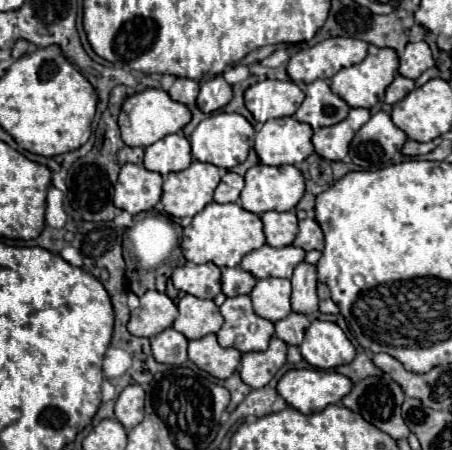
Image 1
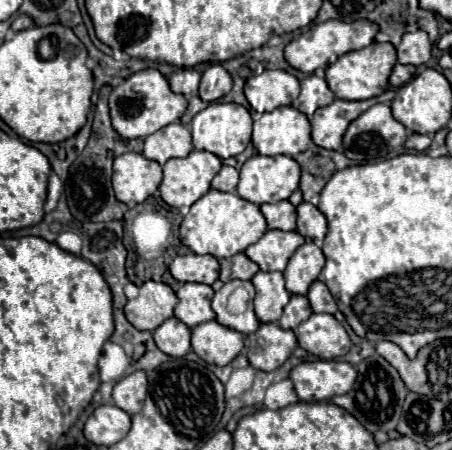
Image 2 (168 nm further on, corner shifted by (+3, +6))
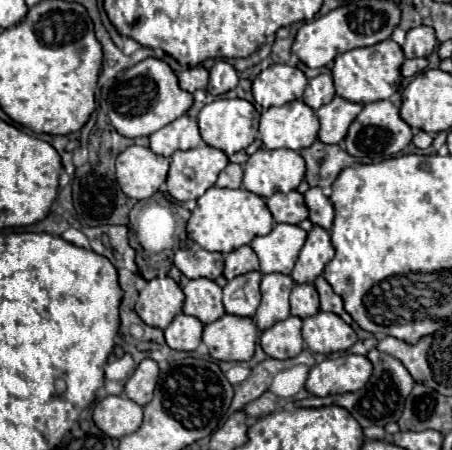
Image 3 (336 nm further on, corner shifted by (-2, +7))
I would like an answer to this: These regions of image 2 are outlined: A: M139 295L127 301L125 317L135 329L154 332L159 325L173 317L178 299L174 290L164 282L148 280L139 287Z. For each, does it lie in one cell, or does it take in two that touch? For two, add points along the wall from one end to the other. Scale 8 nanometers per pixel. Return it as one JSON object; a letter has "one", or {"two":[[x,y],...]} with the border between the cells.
{"A":"one"}

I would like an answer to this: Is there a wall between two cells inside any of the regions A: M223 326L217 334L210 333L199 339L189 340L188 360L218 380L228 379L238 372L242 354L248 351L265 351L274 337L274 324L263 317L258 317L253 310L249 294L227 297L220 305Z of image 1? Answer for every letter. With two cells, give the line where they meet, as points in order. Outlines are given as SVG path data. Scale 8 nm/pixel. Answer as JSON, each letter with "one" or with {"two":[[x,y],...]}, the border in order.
{"A":{"two":[[216,334],[216,339],[222,346],[234,346],[241,354]]}}

